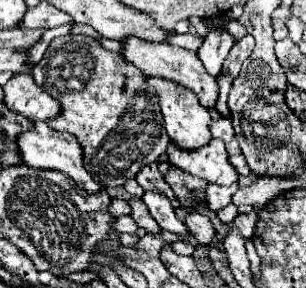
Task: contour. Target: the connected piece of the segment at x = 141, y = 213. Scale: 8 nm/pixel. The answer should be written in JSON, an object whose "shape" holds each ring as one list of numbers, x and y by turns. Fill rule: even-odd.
{"shape":[[131,198,129,200,129,206,131,206,131,218,137,222,139,228,145,228,149,234,159,234,159,226,157,222,151,218,145,202,141,198]]}

